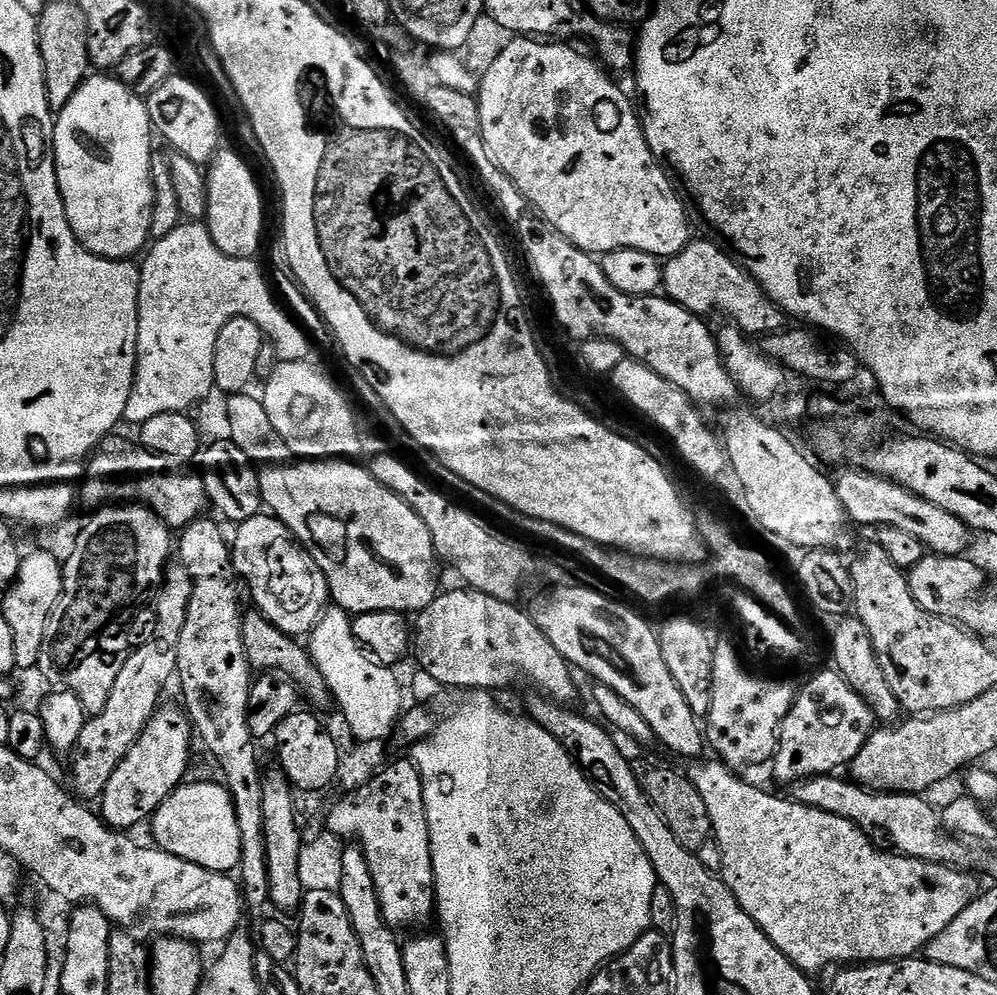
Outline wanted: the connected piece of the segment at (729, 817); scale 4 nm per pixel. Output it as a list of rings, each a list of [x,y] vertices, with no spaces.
[[[712,758],[709,764],[696,764],[700,762],[692,762],[689,768],[686,768],[686,775],[688,781],[690,781],[694,787],[698,790],[698,794],[702,794],[702,802],[706,802],[706,810],[710,810],[710,822],[712,823],[712,835],[716,841],[716,844],[722,850],[722,866],[720,872],[722,873],[722,879],[724,885],[728,887],[734,894],[736,901],[740,903],[740,909],[746,914],[750,914],[750,918],[754,923],[759,926],[760,929],[766,934],[766,938],[770,938],[770,942],[774,942],[774,946],[778,946],[778,950],[782,950],[782,954],[786,954],[786,958],[790,958],[792,965],[805,974],[813,974],[812,972],[820,972],[823,968],[828,968],[831,964],[835,966],[855,966],[857,964],[870,964],[873,962],[879,962],[881,960],[898,960],[901,958],[912,958],[917,954],[923,953],[929,942],[935,938],[938,934],[942,934],[946,930],[946,926],[950,926],[954,922],[954,918],[958,918],[958,914],[962,914],[962,910],[966,910],[966,906],[970,906],[972,901],[976,899],[978,895],[978,889],[976,884],[971,880],[971,875],[965,874],[961,869],[953,868],[951,864],[935,864],[933,860],[916,860],[912,856],[902,856],[895,851],[887,850],[888,852],[879,852],[875,848],[873,841],[870,839],[868,833],[862,831],[857,824],[852,824],[846,818],[838,818],[834,814],[826,814],[822,810],[817,808],[811,808],[805,804],[797,804],[795,800],[791,798],[785,798],[783,800],[780,796],[771,796],[768,792],[763,792],[760,788],[755,788],[752,784],[747,784],[744,780],[739,780],[737,773],[733,769],[729,768],[727,764],[721,762],[719,759]]]

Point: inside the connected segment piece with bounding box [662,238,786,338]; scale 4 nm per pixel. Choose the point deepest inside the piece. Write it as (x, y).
(702, 278)

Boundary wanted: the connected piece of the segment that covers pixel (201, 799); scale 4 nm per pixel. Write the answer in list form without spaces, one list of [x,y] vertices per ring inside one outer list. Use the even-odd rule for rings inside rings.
[[[223,783],[191,784],[175,788],[158,806],[150,821],[155,847],[174,854],[186,862],[194,862],[211,872],[232,874],[239,869],[242,858],[242,835],[239,833],[235,804]]]

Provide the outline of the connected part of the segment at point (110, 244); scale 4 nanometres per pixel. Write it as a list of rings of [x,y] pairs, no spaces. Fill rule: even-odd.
[[[92,75],[55,117],[60,197],[70,230],[87,252],[104,260],[132,260],[149,247],[152,234],[152,119],[147,103],[115,75]]]

